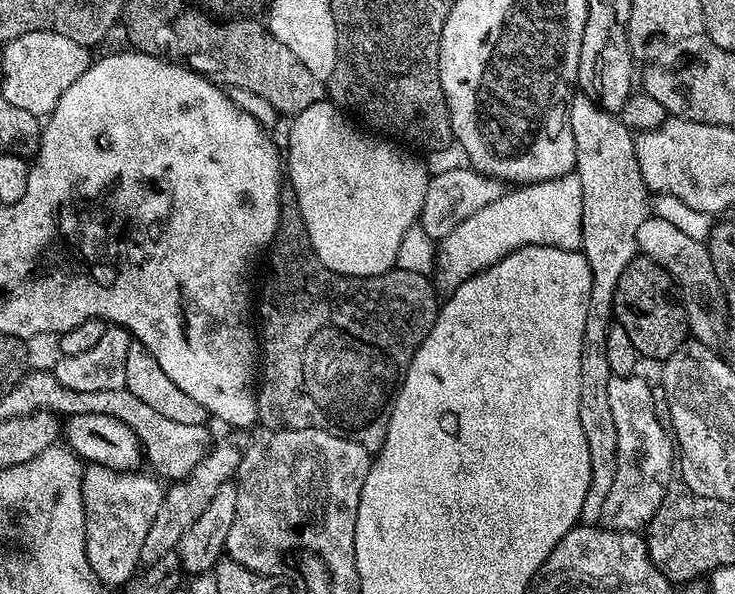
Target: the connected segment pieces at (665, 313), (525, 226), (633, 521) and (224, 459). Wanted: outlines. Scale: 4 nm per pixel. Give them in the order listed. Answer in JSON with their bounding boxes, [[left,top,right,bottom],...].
[[612,254,689,362],[434,174,582,290],[600,374,674,532],[141,443,242,562]]

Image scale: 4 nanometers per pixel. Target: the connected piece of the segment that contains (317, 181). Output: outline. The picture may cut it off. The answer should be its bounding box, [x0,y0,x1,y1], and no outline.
[286,98,430,276]

